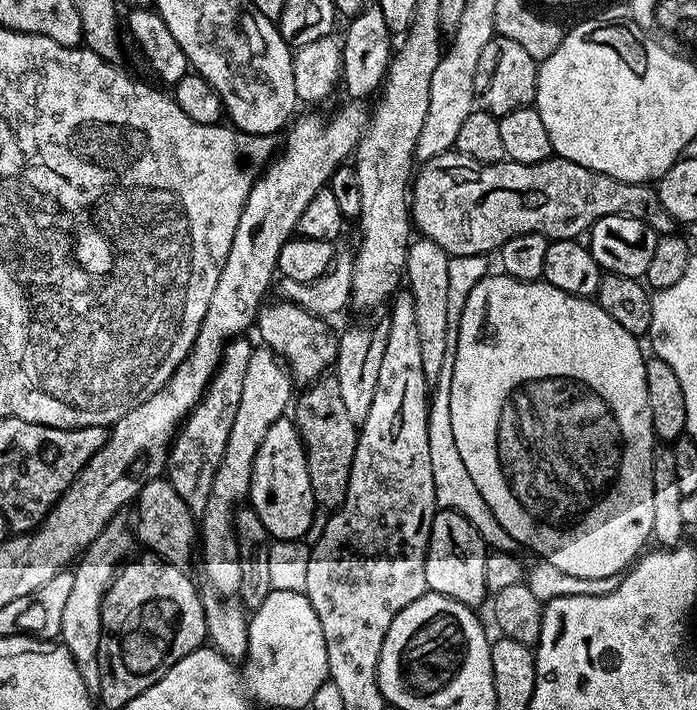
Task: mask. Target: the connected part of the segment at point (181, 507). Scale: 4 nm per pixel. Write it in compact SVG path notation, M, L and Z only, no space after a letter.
M157 478L147 481L141 487L140 495L134 501L134 509L136 508L136 528L134 524L134 536L137 541L140 540L145 544L147 551L151 555L165 560L167 564L187 565L187 560L194 556L194 549L198 544L198 522L194 517L191 508L186 506L186 502L182 502L182 498L178 498L178 490L174 490L174 486L166 478Z

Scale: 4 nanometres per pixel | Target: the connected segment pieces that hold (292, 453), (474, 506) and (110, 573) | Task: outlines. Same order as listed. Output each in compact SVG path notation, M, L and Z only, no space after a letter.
M282 418L274 422L270 430L266 430L266 438L262 438L262 446L258 446L258 454L254 458L248 500L258 518L262 518L262 526L266 526L273 541L299 540L312 532L312 512L318 505L310 490L304 444L291 419Z
M450 350L446 358L442 358L442 371L430 388L428 401L428 437L430 438L430 470L434 470L434 494L436 495L437 509L457 512L478 530L485 545L497 552L515 553L518 545L510 534L494 518L490 506L486 506L486 498L478 494L478 486L474 486L474 478L466 470L462 458L458 455L458 446L454 443L454 429L450 423L450 382L454 374L455 351Z
M113 518L94 542L80 553L78 563L73 571L74 586L67 596L66 606L63 607L62 626L58 635L59 643L74 658L78 666L78 674L82 674L82 682L86 682L88 691L96 694L100 691L100 667L98 666L98 646L102 638L102 598L111 586L112 579L118 569L129 559L134 536L120 518Z

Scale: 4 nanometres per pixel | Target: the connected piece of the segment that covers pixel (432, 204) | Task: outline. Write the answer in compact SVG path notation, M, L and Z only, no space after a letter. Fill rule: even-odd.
M455 150L438 154L434 158L425 160L419 165L418 171L415 173L414 179L410 184L410 215L415 231L425 240L438 242L438 246L442 246L442 250L447 252L449 257L492 254L499 250L510 238L518 238L518 234L534 234L537 232L548 237L549 241L574 240L583 237L583 232L585 235L591 229L592 223L595 220L601 220L607 216L638 218L638 222L646 222L646 226L653 228L657 234L672 234L678 228L672 216L666 214L666 206L662 206L656 189L651 183L635 184L634 182L622 182L618 178L610 178L610 174L595 172L586 166L578 166L578 162L570 162L569 160L561 160L559 158L549 158L537 164L523 164L522 162L514 162L507 158L499 160L496 164L479 164L474 158L463 156L462 153Z

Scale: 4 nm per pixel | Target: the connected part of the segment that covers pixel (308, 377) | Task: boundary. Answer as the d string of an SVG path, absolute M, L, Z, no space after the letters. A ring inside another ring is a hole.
M276 298L273 304L265 303L256 318L255 327L260 328L260 336L265 345L286 361L286 367L293 383L307 386L315 383L334 365L339 344L337 333L323 316L315 316L302 306L292 304L283 298Z

